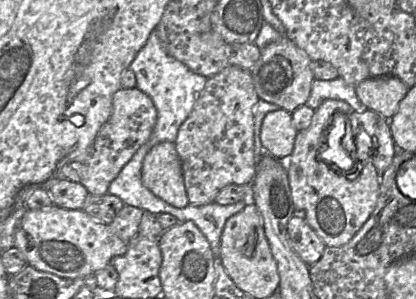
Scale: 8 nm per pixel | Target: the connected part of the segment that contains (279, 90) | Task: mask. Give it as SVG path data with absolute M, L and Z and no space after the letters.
M285 35L268 44L260 50L260 58L250 70L258 97L290 113L306 104L315 79L311 62L307 53Z

